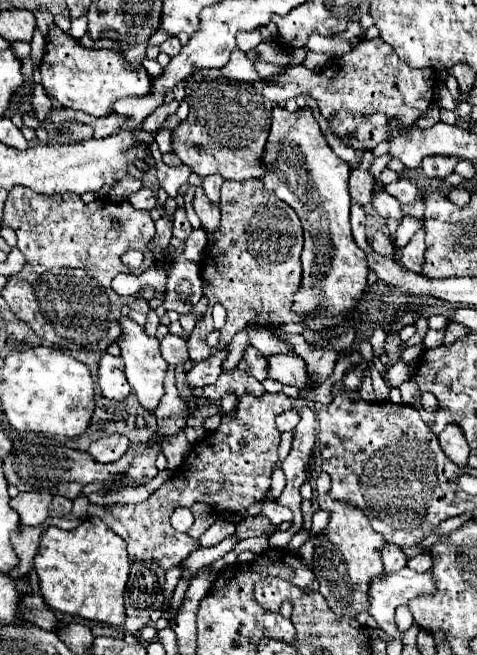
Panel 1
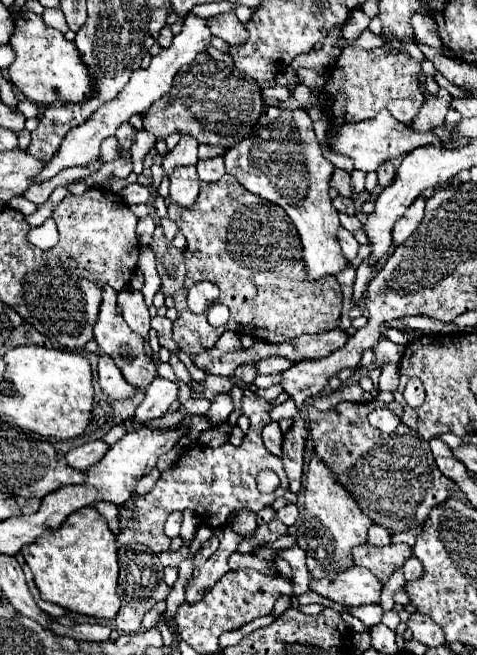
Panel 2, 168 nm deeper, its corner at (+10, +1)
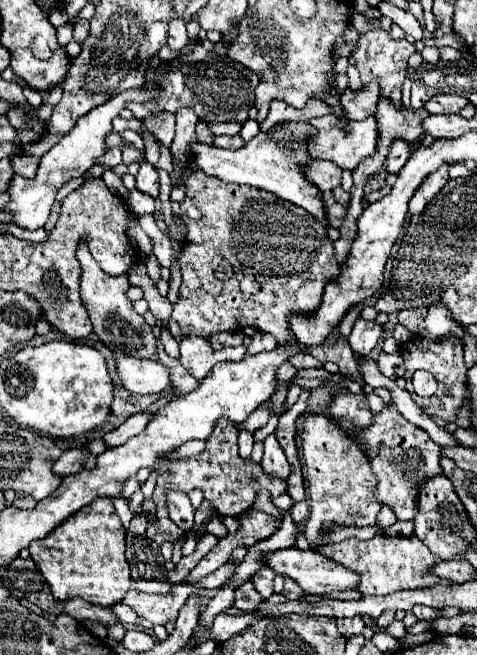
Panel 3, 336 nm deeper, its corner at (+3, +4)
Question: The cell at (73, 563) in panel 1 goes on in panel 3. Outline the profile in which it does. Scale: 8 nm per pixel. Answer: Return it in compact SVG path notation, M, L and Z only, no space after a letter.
M100 497L64 521L52 535L30 543L30 557L48 581L54 599L80 597L92 605L112 607L130 589L130 567L124 557L124 525L114 513L110 497Z

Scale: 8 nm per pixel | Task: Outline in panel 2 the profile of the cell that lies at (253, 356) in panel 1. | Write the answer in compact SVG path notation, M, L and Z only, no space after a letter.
M269 356L269 358L261 360L261 362L257 364L257 368L259 368L261 374L281 374L281 372L289 370L289 366L293 366L293 364L295 364L295 362L289 360L289 358L283 358L283 356Z

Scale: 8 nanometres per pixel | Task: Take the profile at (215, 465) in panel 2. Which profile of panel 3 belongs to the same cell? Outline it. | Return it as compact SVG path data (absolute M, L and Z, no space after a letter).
M220 419L212 437L206 439L206 449L194 457L179 459L170 470L160 476L154 495L156 495L156 515L154 521L148 525L146 535L162 545L164 541L176 541L184 535L184 531L168 517L168 505L166 505L166 489L170 491L182 491L188 493L192 489L200 489L204 493L204 499L212 503L212 507L218 511L218 515L228 517L240 517L244 515L256 501L260 489L270 491L270 499L276 499L278 495L288 491L288 481L276 475L266 475L262 465L252 459L242 459L238 453L238 431L234 429L234 423L228 419Z

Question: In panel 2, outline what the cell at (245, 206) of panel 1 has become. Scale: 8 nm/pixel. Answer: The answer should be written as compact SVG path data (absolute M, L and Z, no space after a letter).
M231 174L221 176L217 182L201 182L199 198L193 206L171 202L169 216L187 236L187 248L183 252L187 266L185 288L201 280L213 282L221 290L217 302L229 306L231 312L225 326L213 328L205 316L195 316L185 308L187 294L177 292L175 310L179 316L173 322L173 340L189 356L213 346L227 330L281 344L293 342L303 334L339 328L343 294L335 276L323 276L315 282L307 280L301 240L289 216L281 208L273 208L259 196L247 192Z

